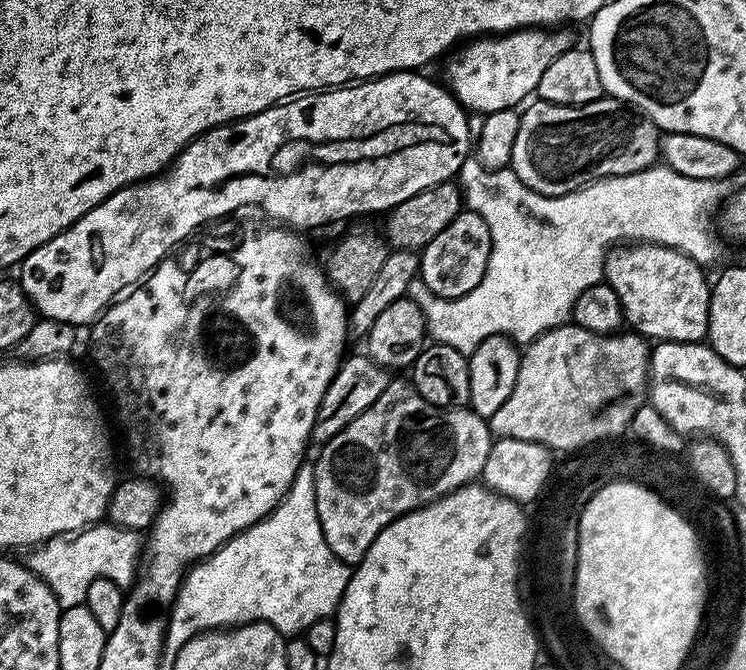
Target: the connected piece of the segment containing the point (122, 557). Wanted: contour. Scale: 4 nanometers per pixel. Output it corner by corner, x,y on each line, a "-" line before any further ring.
101,522
67,538
49,540
39,545
29,556
32,557
26,560
26,567
39,580
46,582
46,586
50,586
61,609
73,608
84,603
86,590
94,578
106,578
119,588
131,589
142,560
142,536
117,524

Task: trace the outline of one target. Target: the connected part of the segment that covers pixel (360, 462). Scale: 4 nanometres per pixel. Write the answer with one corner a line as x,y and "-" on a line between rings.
389,379
386,390
382,390
378,402
374,402
374,406
370,406
365,412
358,414
358,418
354,418
354,422
350,422
350,426
346,426
338,434
334,434
334,438
327,440
319,449
320,457
314,460
316,509
322,526
322,534
326,534
326,546
330,546
330,550
334,550
334,554
343,564
354,566
364,557
366,550
370,550
370,542
374,542
374,538
378,538
378,534
382,534
382,530
386,530
386,526
390,526
390,522
394,522
399,516
405,516
408,512
413,512
416,508
425,508
430,502
458,490
464,484
473,483
484,471
486,454
490,454
493,439
487,419
472,411
471,407
439,408
430,402
426,402
426,398
422,398
422,394
418,394
418,390
413,386
411,379

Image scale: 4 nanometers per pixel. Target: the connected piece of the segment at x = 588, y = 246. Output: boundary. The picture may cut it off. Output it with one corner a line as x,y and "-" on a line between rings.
475,158
462,162
458,183
467,211
482,217
490,230
494,266
489,266
482,282
478,282
470,294
456,300
436,296
419,278
412,280
408,296
424,311
424,321
428,324
431,339
454,346
465,354
471,354
491,336
506,336
517,345
527,346
544,332
569,323
579,296
604,280
604,259
621,242
661,244
686,253
701,266
714,263
720,256
721,240
714,231
714,217
718,206
723,205
730,192
728,180
686,178
673,168
653,166
634,174
594,180
570,194
543,196
527,188
511,167
489,170

